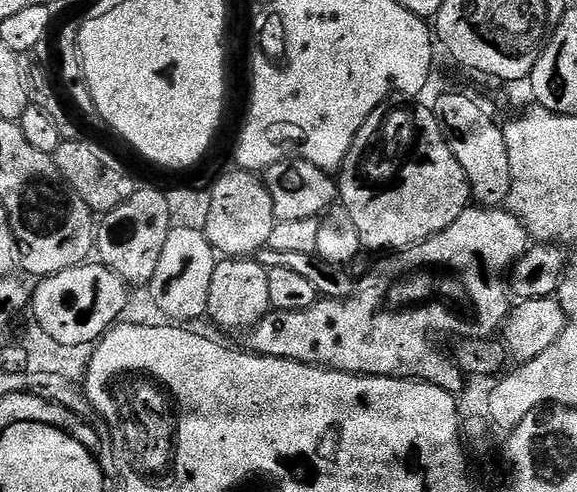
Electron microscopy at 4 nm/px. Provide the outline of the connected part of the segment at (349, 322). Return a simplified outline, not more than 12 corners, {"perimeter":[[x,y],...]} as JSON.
{"perimeter":[[468,207],[350,297],[272,309],[246,348],[363,377],[465,374],[494,338],[527,229]]}

